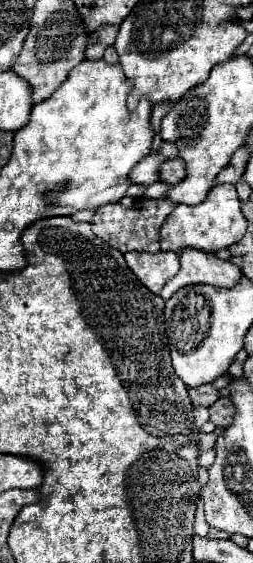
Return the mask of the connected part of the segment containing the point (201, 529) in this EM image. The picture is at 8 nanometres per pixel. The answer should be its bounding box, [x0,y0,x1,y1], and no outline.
[195,499,209,537]

